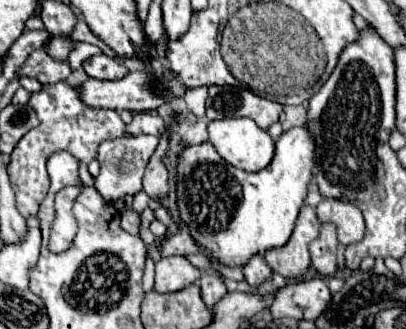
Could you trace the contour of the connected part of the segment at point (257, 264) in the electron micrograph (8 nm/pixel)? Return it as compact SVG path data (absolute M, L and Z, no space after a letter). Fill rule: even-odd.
M253 255L243 265L243 273L245 273L245 279L251 287L257 287L259 283L263 283L265 279L271 277L271 269L269 269L269 265L265 265L265 259L261 255Z

